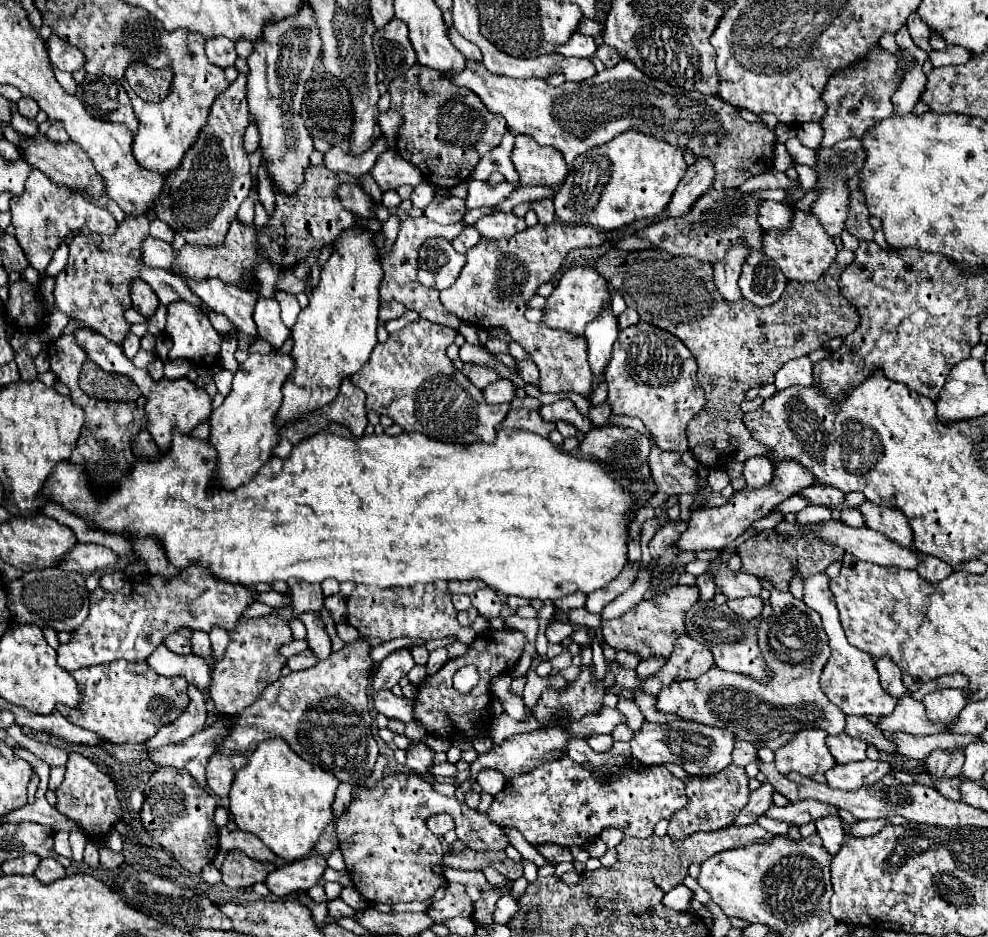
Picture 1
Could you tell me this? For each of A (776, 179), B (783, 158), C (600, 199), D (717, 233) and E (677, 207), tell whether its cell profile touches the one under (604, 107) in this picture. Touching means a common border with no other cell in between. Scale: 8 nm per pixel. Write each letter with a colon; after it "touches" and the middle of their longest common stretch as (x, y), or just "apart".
A: touches (754, 176)
B: touches (773, 156)
C: touches (626, 132)
D: touches (722, 189)
E: touches (712, 167)

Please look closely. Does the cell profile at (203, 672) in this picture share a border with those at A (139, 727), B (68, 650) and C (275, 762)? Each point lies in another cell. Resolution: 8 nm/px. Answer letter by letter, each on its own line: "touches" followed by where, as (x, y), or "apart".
A: touches (165, 675)
B: touches (154, 651)
C: apart

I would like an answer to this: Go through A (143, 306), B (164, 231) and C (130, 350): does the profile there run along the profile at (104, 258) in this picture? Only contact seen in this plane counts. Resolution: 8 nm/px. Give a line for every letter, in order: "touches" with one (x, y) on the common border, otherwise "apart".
A: touches (130, 291)
B: touches (149, 226)
C: touches (124, 338)

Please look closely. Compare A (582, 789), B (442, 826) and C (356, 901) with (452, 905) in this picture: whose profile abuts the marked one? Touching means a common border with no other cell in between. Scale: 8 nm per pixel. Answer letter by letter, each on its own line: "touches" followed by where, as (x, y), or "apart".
A: apart
B: apart
C: apart

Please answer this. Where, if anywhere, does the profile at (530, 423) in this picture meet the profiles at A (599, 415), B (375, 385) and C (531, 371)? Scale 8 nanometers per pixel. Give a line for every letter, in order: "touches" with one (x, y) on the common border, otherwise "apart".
A: apart
B: touches (504, 418)
C: apart

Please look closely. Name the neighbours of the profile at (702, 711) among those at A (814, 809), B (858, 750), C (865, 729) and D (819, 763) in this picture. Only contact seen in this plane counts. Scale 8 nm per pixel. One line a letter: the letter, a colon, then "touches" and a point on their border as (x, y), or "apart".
A: apart
B: touches (835, 734)
C: touches (844, 723)
D: touches (813, 728)

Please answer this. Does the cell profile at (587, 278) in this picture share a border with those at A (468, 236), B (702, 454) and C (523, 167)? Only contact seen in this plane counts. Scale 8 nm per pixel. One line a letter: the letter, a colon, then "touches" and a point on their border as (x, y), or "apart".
A: apart
B: touches (603, 278)
C: apart

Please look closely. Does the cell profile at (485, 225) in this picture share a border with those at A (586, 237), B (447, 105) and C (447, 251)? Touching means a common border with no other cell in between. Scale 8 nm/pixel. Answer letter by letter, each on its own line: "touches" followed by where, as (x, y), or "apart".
A: touches (505, 237)
B: apart
C: apart

